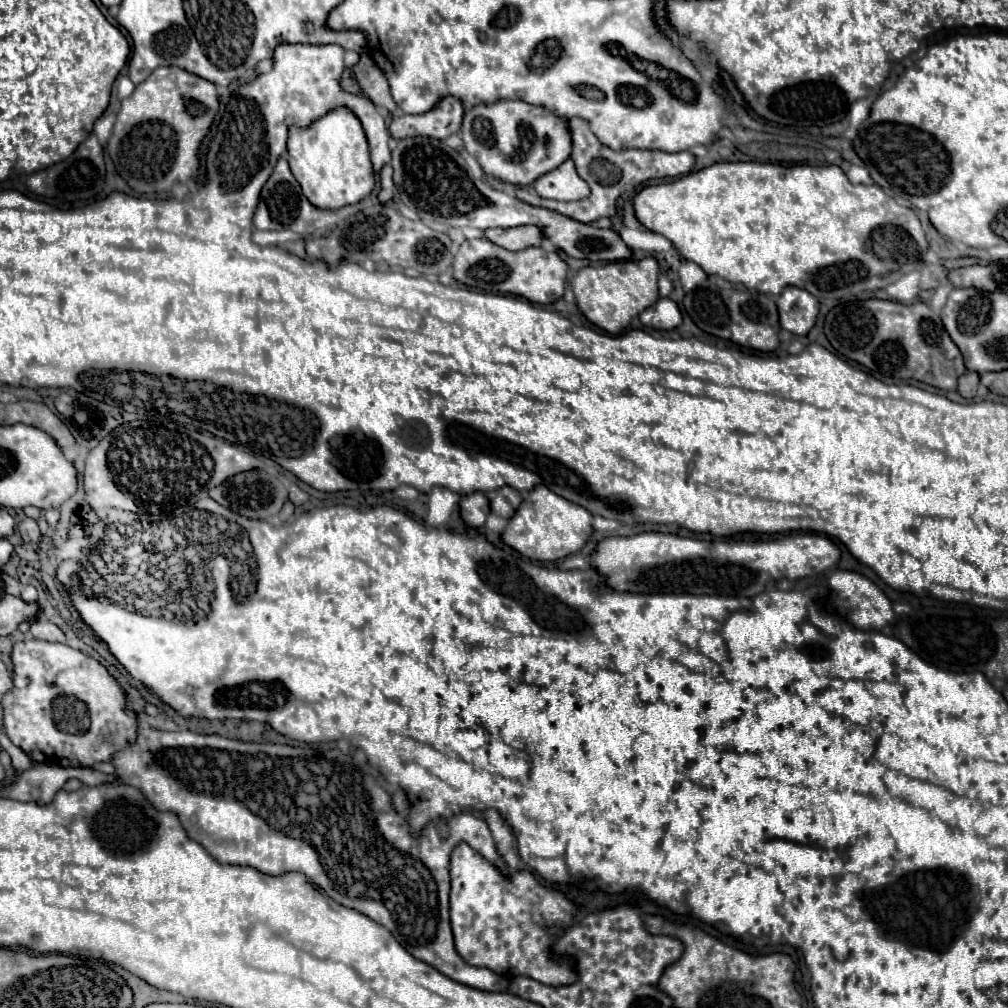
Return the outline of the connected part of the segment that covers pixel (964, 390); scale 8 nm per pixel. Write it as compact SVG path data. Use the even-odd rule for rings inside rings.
M966 372L958 378L958 392L964 396L964 398L972 398L976 396L976 388L978 388L978 382L980 382L980 376L976 372Z

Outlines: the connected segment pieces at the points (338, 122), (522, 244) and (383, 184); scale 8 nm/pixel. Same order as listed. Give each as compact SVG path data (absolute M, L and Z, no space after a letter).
M346 108L332 110L306 130L290 128L288 154L290 170L302 186L304 196L320 210L340 210L358 204L366 200L376 186L366 134L360 120Z
M518 226L518 228L488 228L484 238L506 248L506 250L524 250L528 246L538 246L542 232L536 226Z
M386 164L382 170L380 170L380 192L378 192L378 200L382 204L386 202L392 202L394 198L394 182L392 182L392 166Z

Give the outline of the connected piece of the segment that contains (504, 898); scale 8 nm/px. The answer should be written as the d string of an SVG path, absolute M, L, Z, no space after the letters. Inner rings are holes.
M460 842L450 854L450 882L450 924L456 952L464 962L470 966L490 968L504 978L528 976L546 986L568 986L578 980L576 958L556 956L552 952L554 940L566 932L562 926L572 926L572 920L580 912L580 906L572 904L566 894L562 894L558 888L540 884L530 870L510 870L508 876L504 876L494 862L486 860L466 842Z

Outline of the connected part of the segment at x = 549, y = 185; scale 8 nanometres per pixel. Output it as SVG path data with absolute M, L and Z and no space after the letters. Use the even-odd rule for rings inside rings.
M566 160L550 174L538 178L534 188L542 198L552 200L580 200L590 196L590 186L576 174L572 160Z

